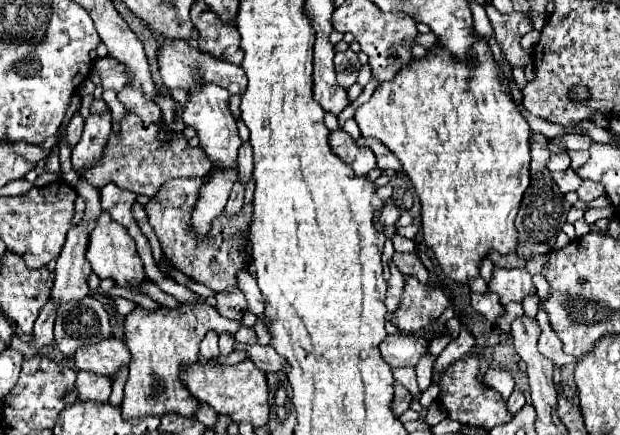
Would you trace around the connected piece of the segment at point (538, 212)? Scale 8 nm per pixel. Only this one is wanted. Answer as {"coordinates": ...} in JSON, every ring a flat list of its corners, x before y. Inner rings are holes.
{"coordinates":[[533,134,531,136,531,184,523,194,517,218,515,218,515,228,517,228,517,250,511,254,499,254,499,252,489,252,489,258,495,266,499,268,523,268,525,262,533,256,539,254,549,254,555,246,555,240,565,224,567,212,569,212,569,202,565,200,565,196,561,194,561,190,557,188,557,184,551,178,551,172,545,168,547,160,549,160,549,150,547,150,547,138,541,134]]}

